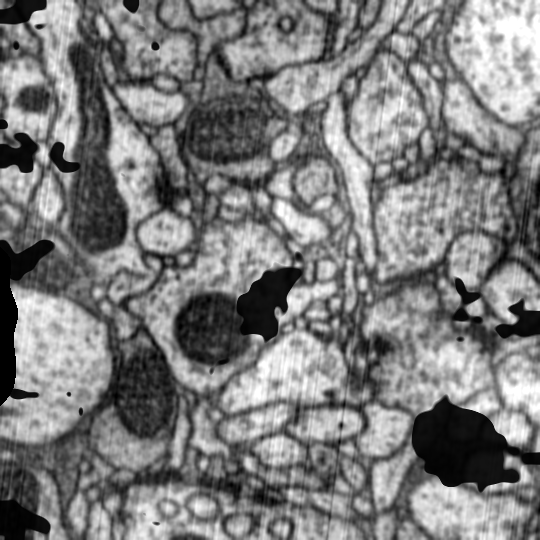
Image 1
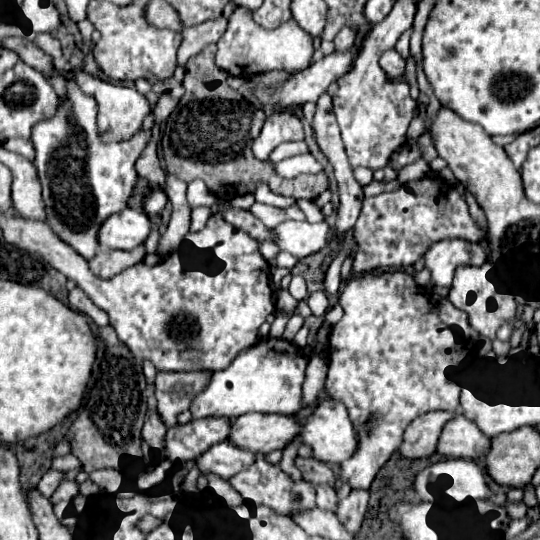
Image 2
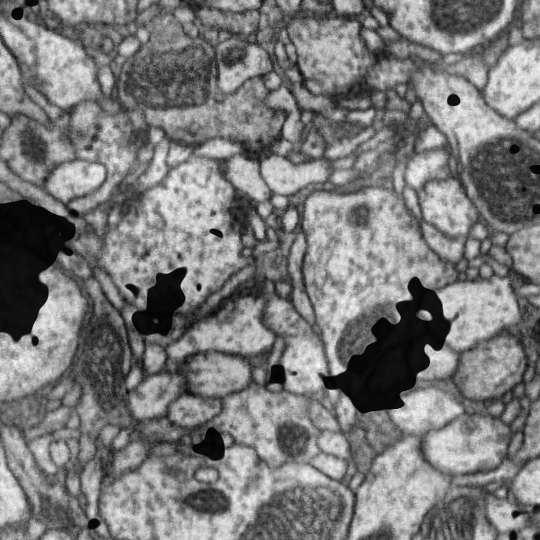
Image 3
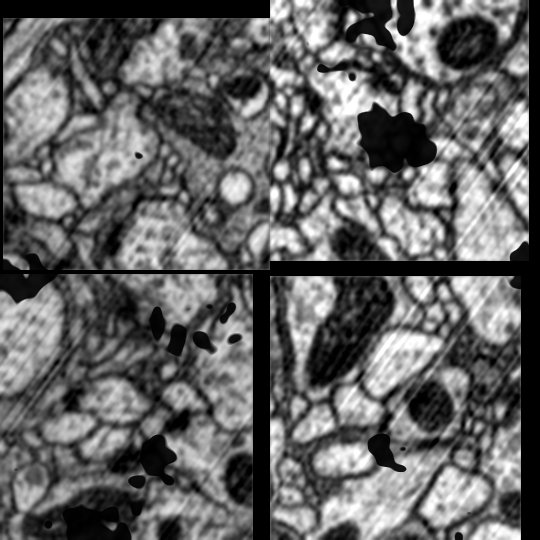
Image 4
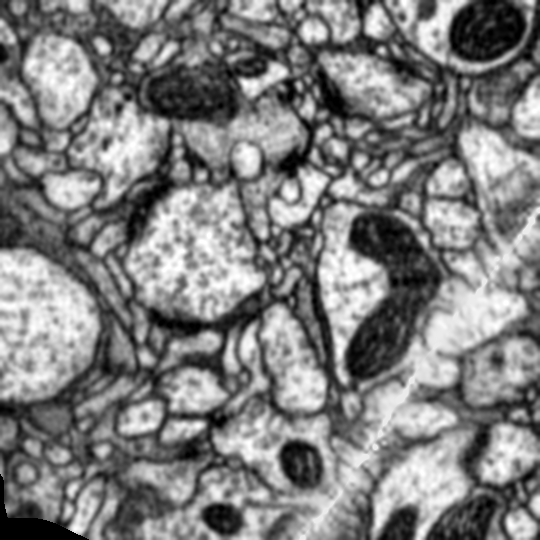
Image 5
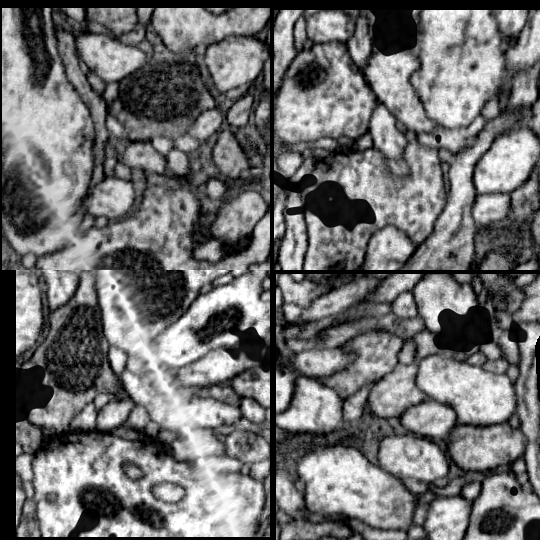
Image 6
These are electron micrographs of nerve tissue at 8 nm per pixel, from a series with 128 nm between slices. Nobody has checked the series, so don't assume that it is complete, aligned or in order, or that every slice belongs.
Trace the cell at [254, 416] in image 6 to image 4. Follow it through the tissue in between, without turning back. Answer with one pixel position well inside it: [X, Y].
[289, 496]

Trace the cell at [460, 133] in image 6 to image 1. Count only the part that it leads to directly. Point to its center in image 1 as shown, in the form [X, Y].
[491, 165]

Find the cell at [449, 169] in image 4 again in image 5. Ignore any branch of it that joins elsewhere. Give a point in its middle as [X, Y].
[449, 179]

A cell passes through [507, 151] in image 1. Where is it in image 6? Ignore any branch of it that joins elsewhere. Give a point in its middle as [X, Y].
[389, 73]

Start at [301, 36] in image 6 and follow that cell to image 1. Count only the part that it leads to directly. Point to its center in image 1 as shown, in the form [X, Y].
[350, 89]

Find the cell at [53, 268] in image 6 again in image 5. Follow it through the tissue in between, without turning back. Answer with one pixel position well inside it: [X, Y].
[124, 143]

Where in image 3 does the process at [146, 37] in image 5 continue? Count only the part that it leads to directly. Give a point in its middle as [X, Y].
[131, 45]

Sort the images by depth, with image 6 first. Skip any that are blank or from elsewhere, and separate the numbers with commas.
6, 1, 2, 3, 5, 4

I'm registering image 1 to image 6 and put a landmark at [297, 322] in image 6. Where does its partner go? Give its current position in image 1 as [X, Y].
[377, 349]

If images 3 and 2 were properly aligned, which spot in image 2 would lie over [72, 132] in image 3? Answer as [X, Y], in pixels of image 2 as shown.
[110, 180]

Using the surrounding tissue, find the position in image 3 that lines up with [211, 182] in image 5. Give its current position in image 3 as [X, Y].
[198, 168]

